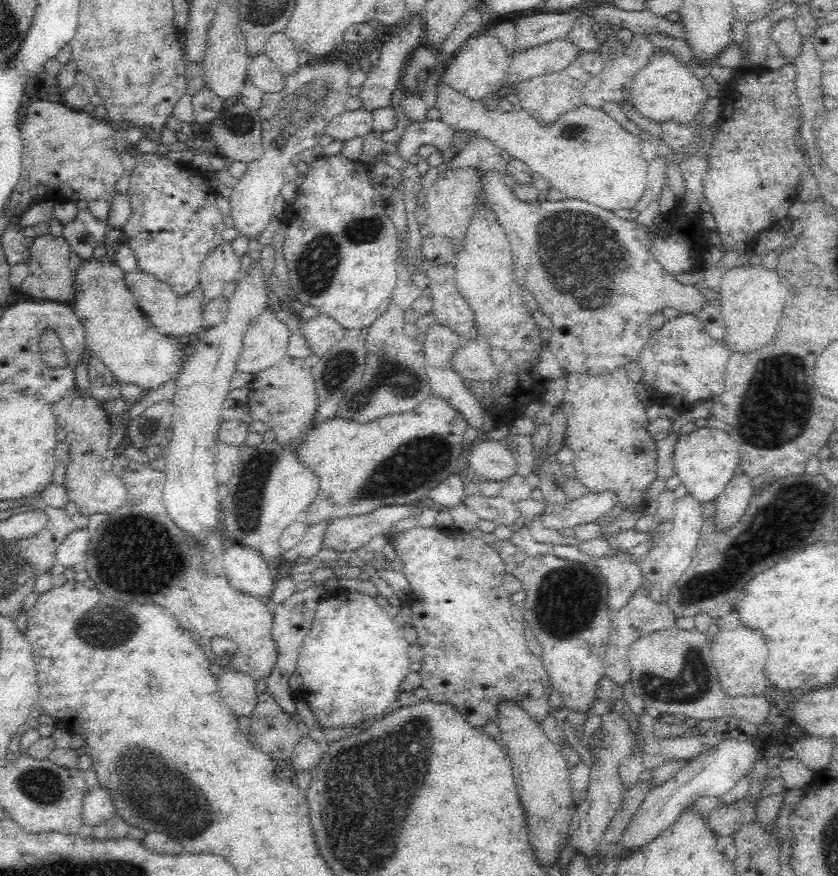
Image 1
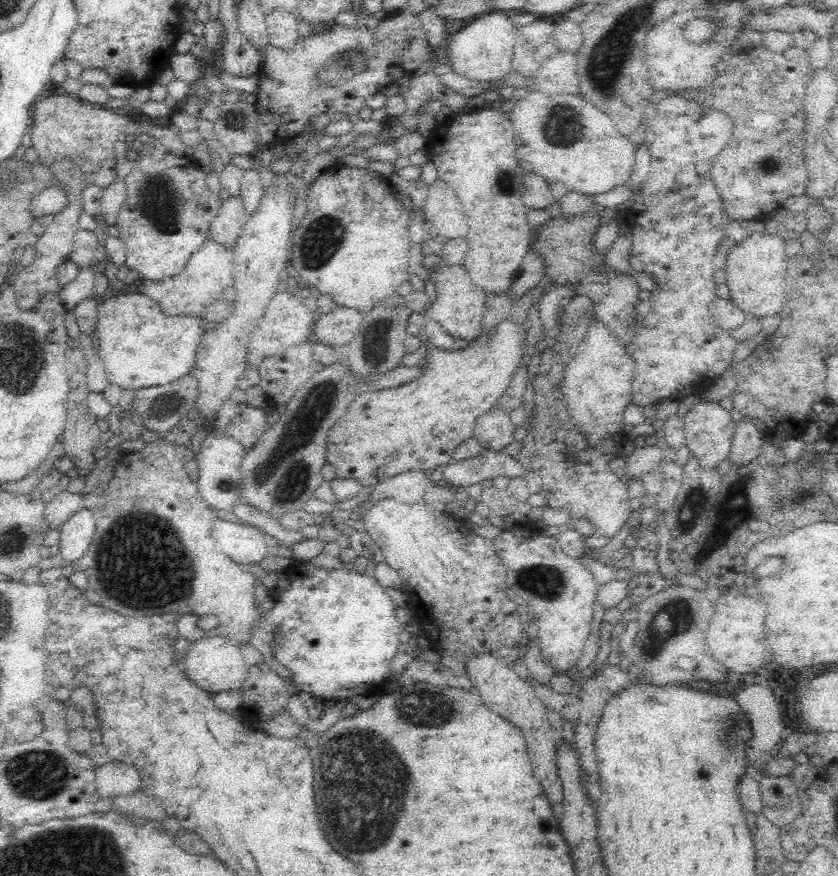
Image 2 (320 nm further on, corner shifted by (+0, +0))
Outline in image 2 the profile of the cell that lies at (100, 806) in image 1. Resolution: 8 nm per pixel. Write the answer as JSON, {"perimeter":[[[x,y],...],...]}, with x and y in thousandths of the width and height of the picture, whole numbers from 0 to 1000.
{"perimeter":[[[130,866],[116,876],[113,895],[119,912],[126,912],[167,901],[168,886],[161,874]]]}

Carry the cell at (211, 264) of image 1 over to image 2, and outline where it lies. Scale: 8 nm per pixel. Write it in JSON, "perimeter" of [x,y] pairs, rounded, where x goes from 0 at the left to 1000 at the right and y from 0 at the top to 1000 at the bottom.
{"perimeter":[[[274,224],[265,229],[265,236],[249,263],[249,273],[278,287],[289,266],[290,257],[297,251],[288,225]]]}

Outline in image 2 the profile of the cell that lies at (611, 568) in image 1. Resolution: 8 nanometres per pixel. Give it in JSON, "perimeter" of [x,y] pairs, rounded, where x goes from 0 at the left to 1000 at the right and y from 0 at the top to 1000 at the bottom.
{"perimeter":[[[642,427],[637,432],[638,469],[630,478],[626,490],[629,498],[612,522],[626,534],[629,543],[640,543],[646,548],[647,566],[659,580],[679,582],[691,592],[708,597],[710,610],[732,614],[752,591],[753,580],[758,576],[748,558],[748,553],[728,539],[730,516],[735,502],[723,502],[716,509],[704,509],[699,498],[677,476],[677,463],[668,441],[659,437],[653,427]]]}

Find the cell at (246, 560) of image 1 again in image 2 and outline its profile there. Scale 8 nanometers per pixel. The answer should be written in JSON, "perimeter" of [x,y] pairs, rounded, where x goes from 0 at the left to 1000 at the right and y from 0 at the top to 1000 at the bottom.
{"perimeter":[[[260,594],[253,612],[258,623],[284,644],[309,643],[326,630],[325,616],[295,595],[277,598],[272,594]]]}

